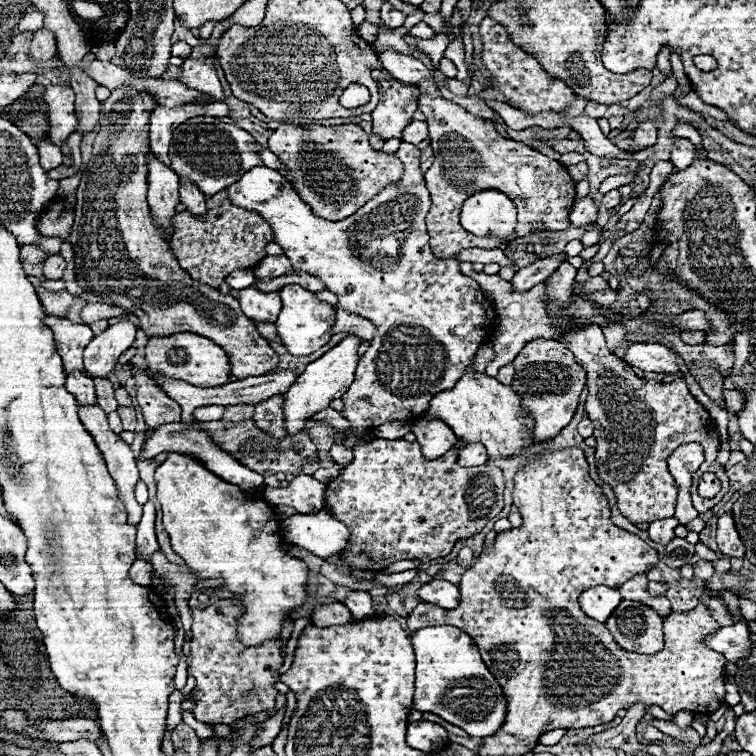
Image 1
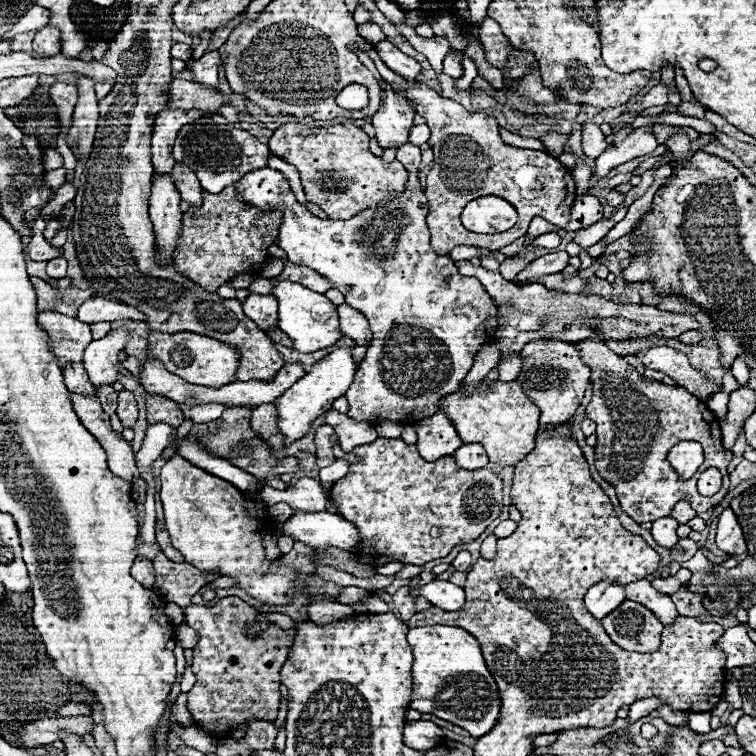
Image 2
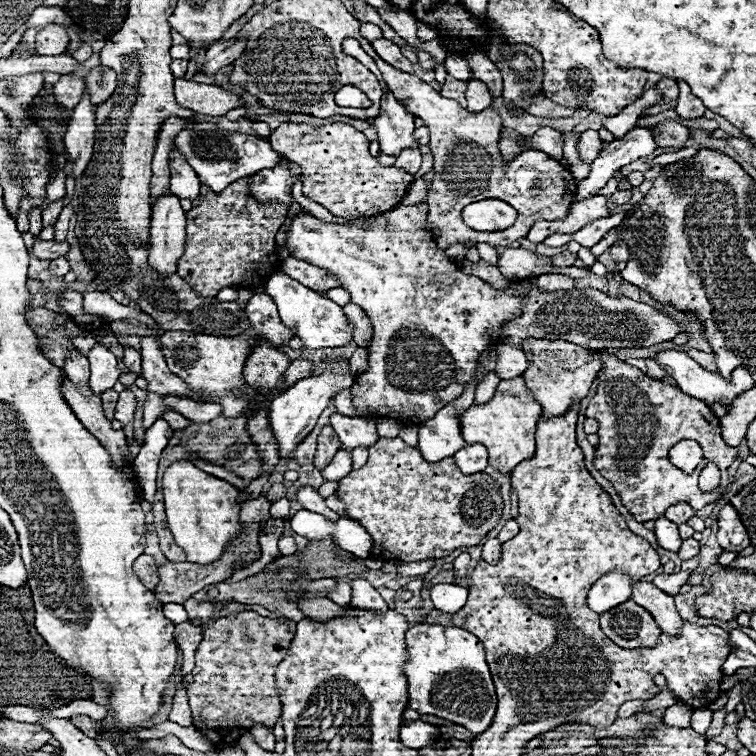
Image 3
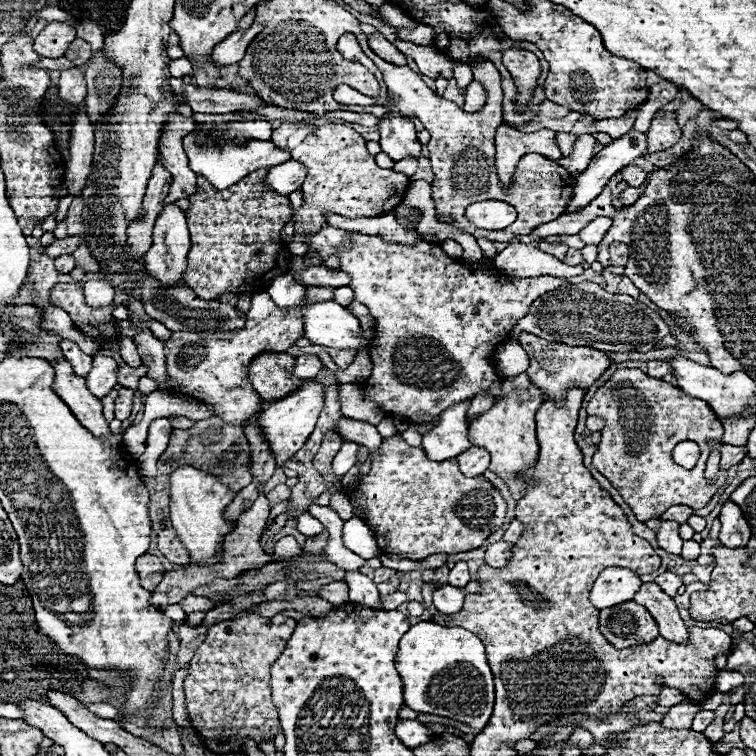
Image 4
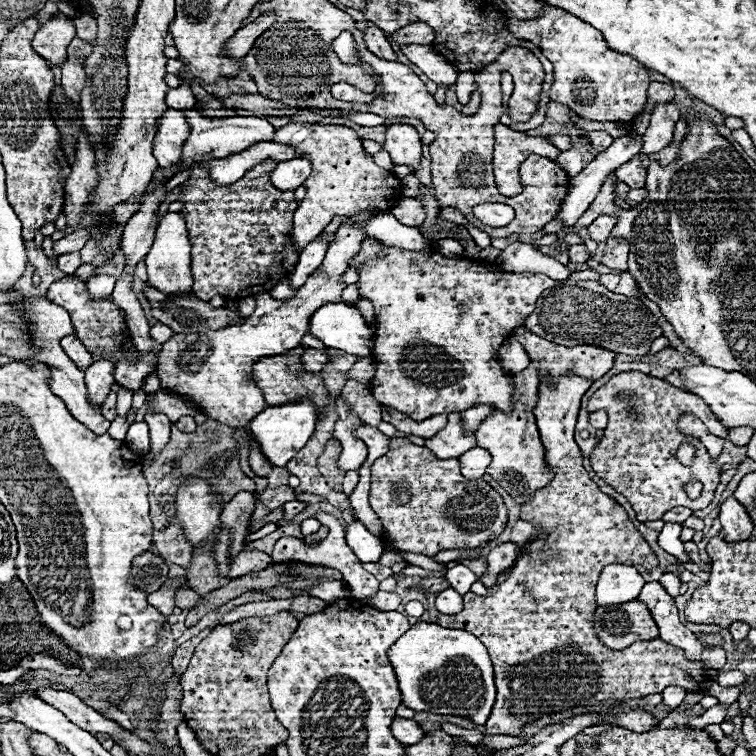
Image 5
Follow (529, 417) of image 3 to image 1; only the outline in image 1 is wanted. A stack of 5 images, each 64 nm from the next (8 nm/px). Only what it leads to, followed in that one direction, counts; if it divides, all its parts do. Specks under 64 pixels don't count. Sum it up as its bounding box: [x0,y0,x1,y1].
[422,364,532,458]

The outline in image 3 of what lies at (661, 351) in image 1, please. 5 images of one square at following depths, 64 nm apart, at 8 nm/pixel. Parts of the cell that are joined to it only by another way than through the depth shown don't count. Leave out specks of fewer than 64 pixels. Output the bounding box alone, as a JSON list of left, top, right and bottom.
[652,350,754,406]

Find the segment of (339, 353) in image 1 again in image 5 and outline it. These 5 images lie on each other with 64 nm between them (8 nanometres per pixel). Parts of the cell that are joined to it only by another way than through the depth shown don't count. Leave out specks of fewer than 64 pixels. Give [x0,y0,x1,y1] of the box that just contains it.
[250,398,318,466]

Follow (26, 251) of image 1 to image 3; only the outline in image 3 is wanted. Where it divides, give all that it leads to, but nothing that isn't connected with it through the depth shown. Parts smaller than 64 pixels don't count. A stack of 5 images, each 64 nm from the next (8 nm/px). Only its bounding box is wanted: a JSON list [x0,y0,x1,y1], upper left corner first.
[30,236,70,260]

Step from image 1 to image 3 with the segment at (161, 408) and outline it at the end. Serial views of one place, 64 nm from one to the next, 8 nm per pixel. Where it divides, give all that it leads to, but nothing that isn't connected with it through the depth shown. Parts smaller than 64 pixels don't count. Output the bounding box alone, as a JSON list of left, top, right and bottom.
[160,410,190,430]

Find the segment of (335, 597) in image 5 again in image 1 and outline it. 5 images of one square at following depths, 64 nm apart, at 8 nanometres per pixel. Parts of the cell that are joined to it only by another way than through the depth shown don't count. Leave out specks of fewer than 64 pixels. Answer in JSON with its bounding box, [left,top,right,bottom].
[344,590,376,620]

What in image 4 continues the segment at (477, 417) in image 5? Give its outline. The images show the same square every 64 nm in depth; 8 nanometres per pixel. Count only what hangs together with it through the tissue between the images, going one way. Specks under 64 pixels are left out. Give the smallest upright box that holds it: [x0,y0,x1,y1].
[468,394,494,416]

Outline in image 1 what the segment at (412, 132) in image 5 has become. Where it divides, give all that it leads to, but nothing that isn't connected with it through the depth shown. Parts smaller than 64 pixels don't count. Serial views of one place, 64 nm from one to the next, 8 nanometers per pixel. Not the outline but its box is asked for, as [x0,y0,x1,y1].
[372,70,418,138]

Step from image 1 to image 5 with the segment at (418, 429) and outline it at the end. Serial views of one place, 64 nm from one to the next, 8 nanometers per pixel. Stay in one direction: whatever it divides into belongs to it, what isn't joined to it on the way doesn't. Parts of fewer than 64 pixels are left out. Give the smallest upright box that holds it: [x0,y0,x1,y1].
[424,412,476,458]

